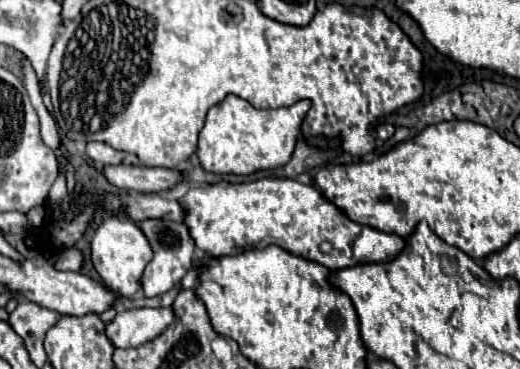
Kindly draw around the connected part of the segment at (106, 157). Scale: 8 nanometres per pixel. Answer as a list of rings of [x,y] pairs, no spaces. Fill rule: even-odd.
[[[88,143],[86,151],[90,155],[92,161],[102,163],[102,165],[118,165],[118,163],[126,163],[126,165],[140,165],[138,157],[126,151],[116,151],[106,143]]]

